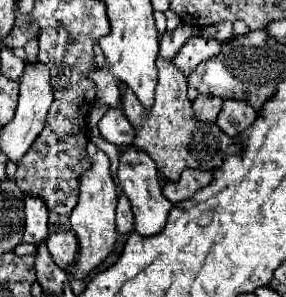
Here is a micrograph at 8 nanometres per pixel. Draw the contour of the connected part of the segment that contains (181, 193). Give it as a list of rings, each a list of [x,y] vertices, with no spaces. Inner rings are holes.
[[[187,168],[187,170],[181,174],[181,178],[179,178],[177,184],[171,184],[169,180],[165,182],[163,194],[165,194],[173,204],[177,204],[177,202],[183,202],[183,200],[191,198],[197,190],[201,190],[203,186],[207,186],[211,180],[213,180],[213,174],[211,174],[211,172]]]

